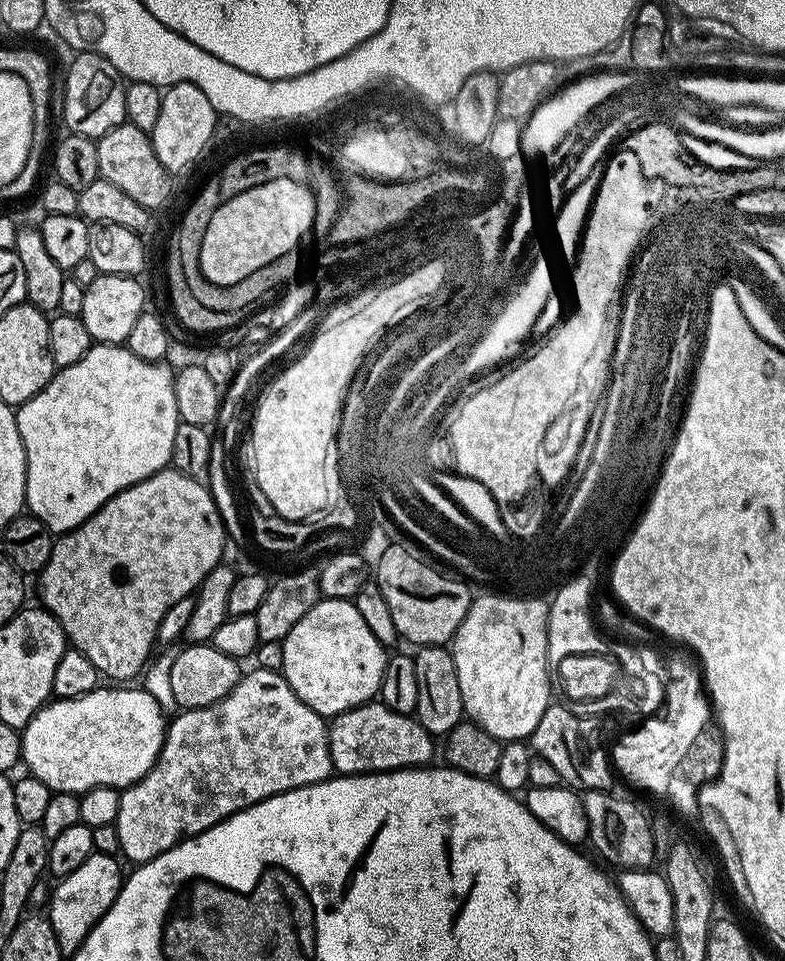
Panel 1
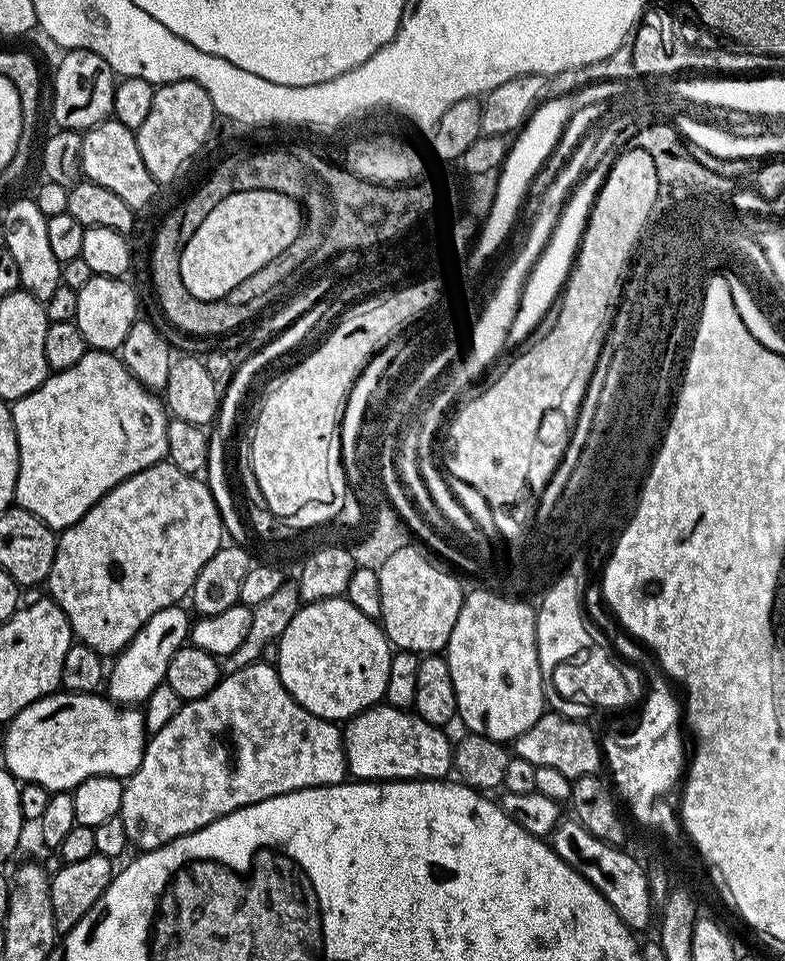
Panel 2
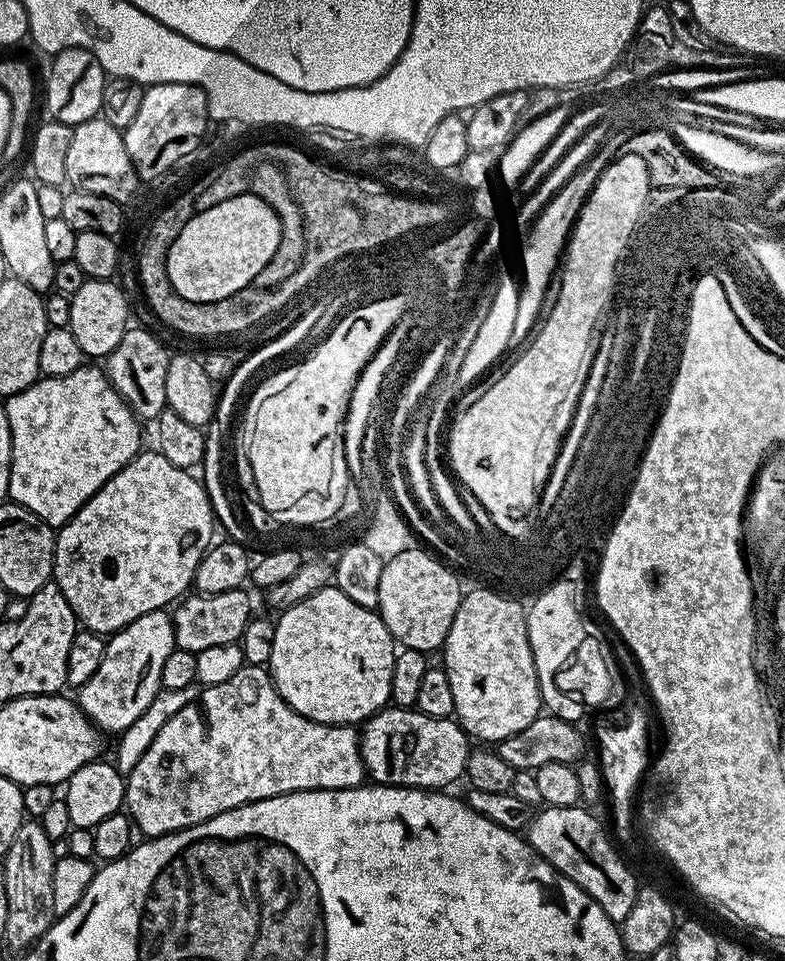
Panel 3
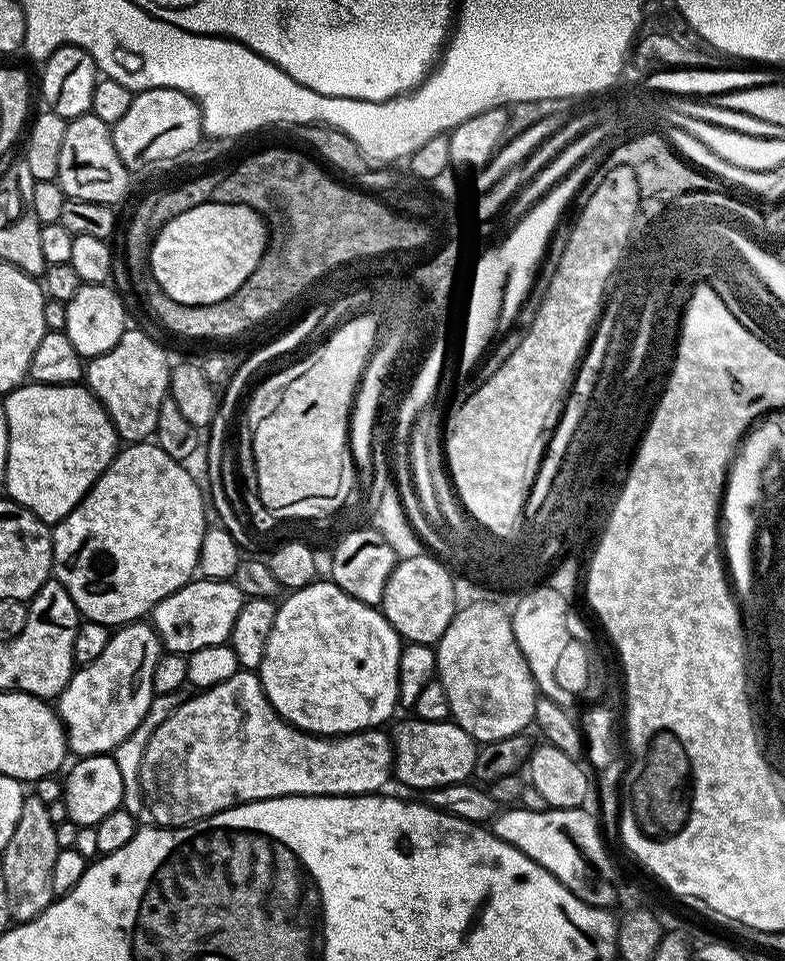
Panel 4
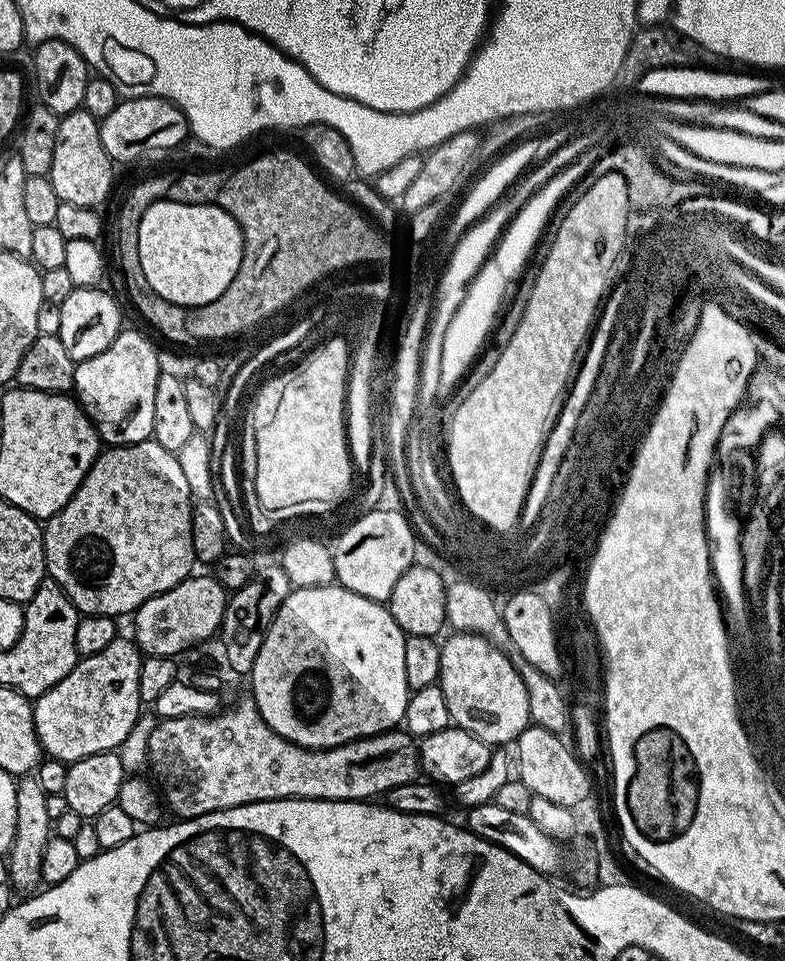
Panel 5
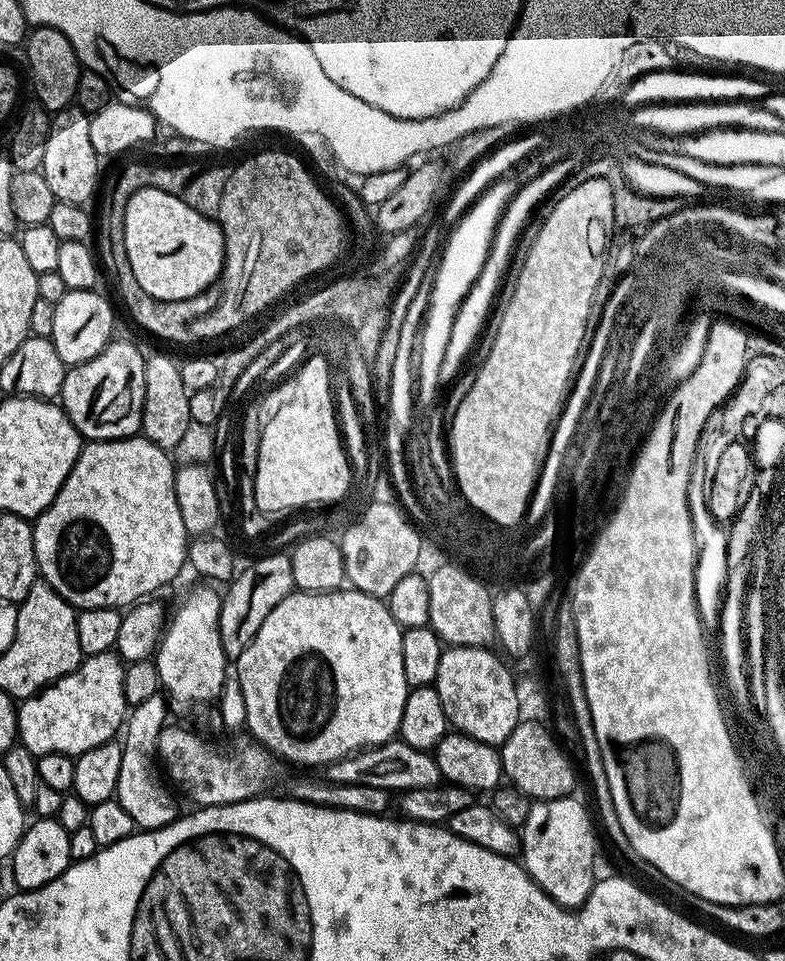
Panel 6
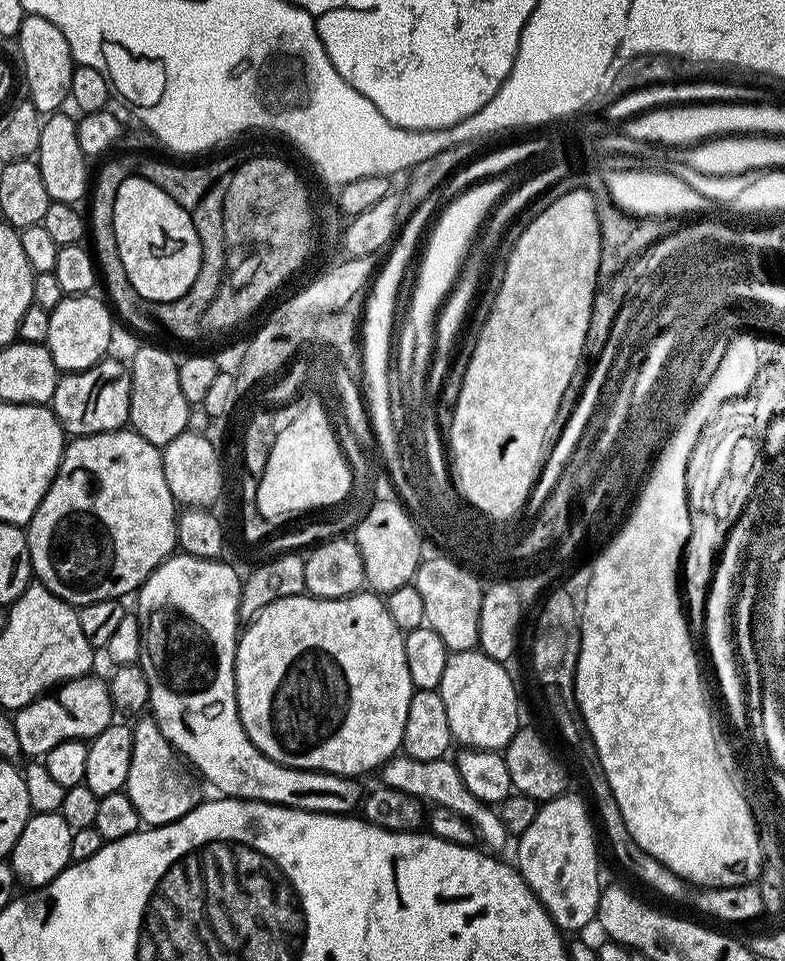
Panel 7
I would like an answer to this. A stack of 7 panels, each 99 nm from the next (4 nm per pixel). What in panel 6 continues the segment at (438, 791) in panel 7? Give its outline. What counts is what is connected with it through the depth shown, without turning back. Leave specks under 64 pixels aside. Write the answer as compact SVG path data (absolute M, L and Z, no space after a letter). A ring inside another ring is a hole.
M399 738L378 744L375 748L365 748L344 760L335 760L333 764L327 765L326 776L334 784L365 784L389 790L433 788L442 780L438 762L432 752L414 750L414 746L406 746Z

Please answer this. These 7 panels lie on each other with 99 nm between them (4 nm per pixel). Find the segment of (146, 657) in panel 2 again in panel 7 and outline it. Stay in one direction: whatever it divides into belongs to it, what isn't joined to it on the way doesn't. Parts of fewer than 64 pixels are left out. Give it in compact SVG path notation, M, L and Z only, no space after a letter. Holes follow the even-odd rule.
M89 674L80 676L76 680L65 680L55 690L49 691L37 700L32 700L26 707L19 709L15 713L14 719L18 730L18 743L22 746L25 757L42 758L50 750L54 750L54 746L58 746L58 742L67 740L88 742L92 737L102 734L102 730L106 730L109 724L113 723L114 709L107 683L103 679L99 680L96 674Z

